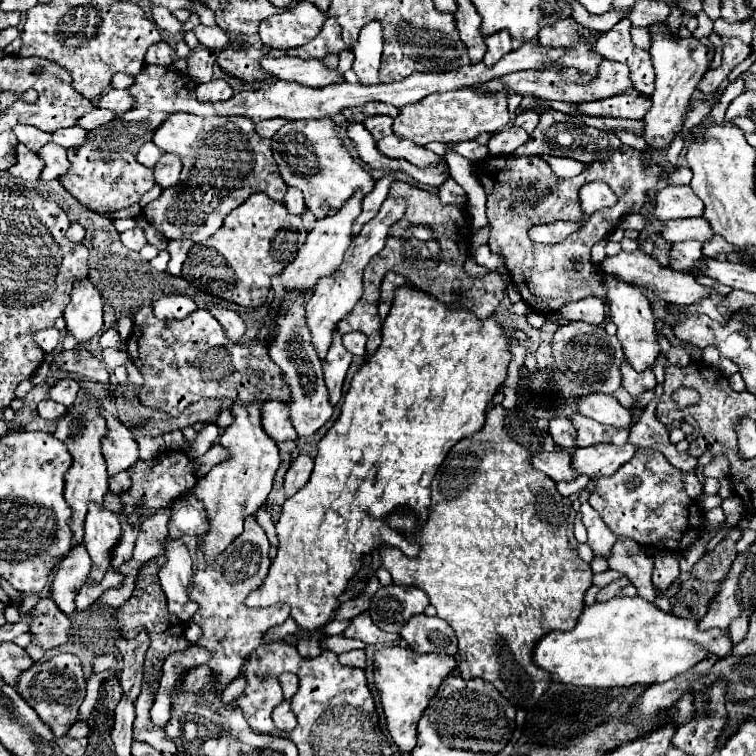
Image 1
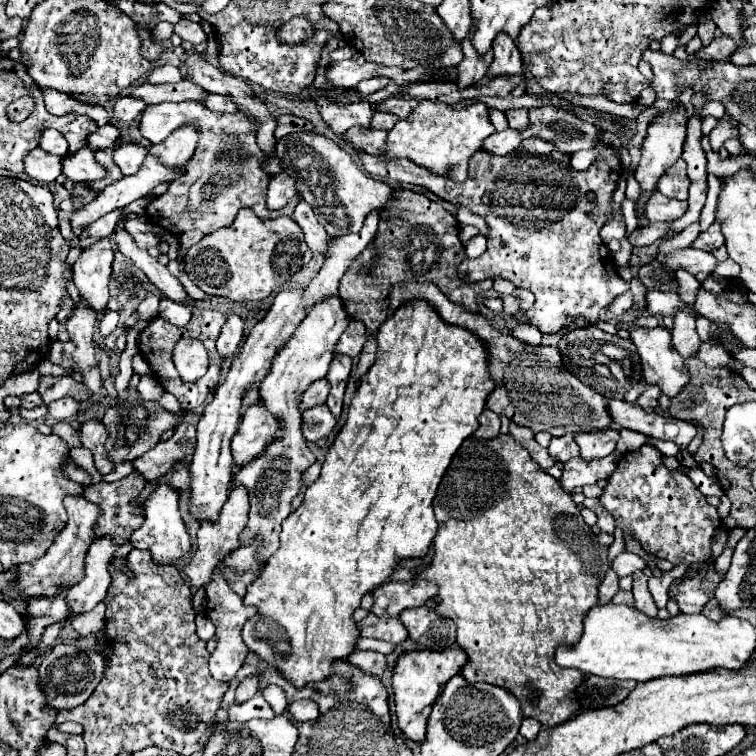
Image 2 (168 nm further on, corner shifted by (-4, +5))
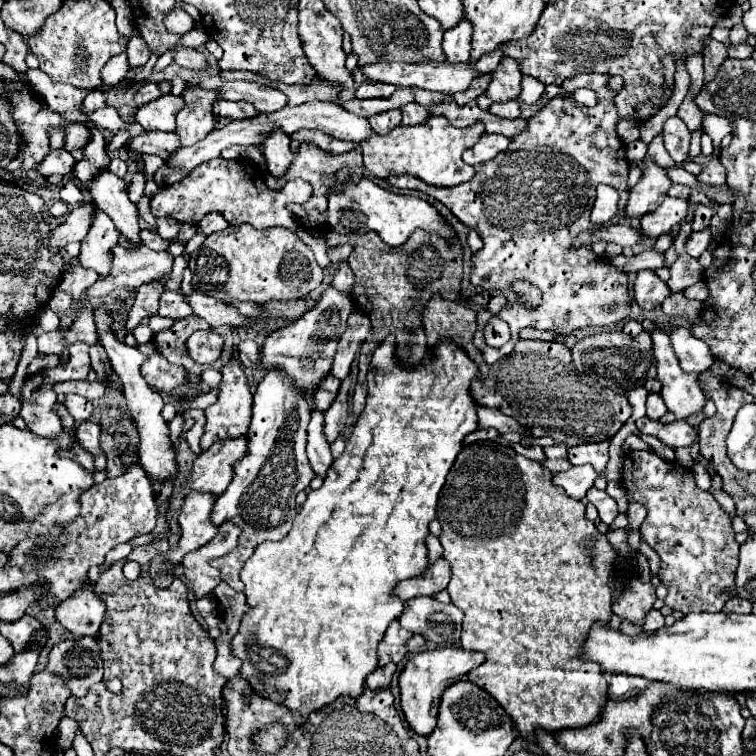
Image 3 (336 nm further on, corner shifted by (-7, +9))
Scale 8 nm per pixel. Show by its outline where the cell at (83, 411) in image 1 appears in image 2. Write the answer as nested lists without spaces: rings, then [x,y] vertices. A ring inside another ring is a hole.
[[[83,494],[65,496],[65,508],[67,508],[69,520],[67,520],[65,528],[57,534],[49,552],[41,560],[35,560],[31,566],[29,564],[19,566],[15,590],[25,600],[35,598],[35,596],[55,596],[57,586],[65,586],[65,584],[73,586],[85,574],[85,556],[87,556],[87,550],[93,542],[95,524],[97,524],[97,518],[101,514],[101,508],[99,508],[99,504],[89,502]]]

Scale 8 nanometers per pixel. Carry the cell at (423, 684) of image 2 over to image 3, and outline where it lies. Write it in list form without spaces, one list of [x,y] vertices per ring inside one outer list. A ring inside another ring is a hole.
[[[436,648],[436,650],[426,650],[426,652],[412,656],[406,662],[406,666],[398,678],[398,682],[400,682],[400,706],[402,706],[402,712],[404,712],[408,726],[416,734],[428,736],[436,728],[436,716],[438,716],[442,692],[448,686],[456,684],[460,678],[464,678],[468,672],[478,668],[484,660],[486,660],[484,654],[468,652],[464,648]]]

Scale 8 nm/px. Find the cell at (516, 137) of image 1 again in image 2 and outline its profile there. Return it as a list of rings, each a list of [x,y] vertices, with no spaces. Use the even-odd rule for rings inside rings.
[[[505,130],[505,132],[495,132],[491,134],[485,142],[483,142],[483,150],[497,154],[497,156],[505,156],[513,150],[519,148],[523,136],[519,130]]]

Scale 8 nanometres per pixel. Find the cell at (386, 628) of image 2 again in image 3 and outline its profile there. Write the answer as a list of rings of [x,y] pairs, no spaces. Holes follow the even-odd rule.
[[[394,620],[394,622],[388,626],[388,630],[386,630],[386,634],[384,634],[384,638],[382,638],[380,646],[378,646],[380,666],[390,664],[390,662],[398,664],[398,662],[408,654],[406,642],[408,642],[410,636],[412,636],[412,632],[404,630],[404,628],[398,624],[398,620]]]

